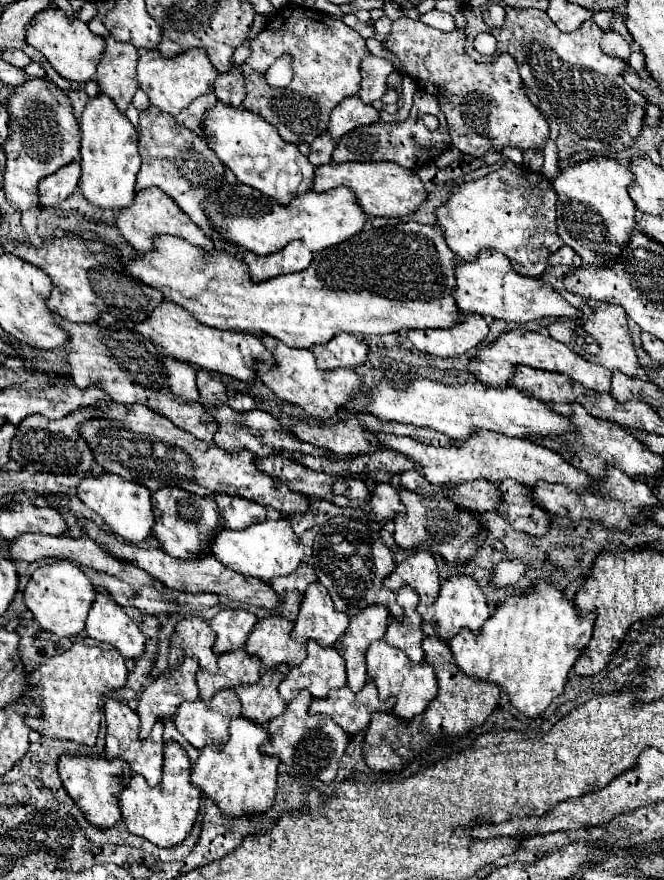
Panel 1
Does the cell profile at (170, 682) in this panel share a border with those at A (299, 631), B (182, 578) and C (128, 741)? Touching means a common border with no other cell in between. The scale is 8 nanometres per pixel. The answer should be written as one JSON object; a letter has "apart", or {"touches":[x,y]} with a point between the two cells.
{"A":"apart","B":"apart","C":{"touches":[139,726]}}

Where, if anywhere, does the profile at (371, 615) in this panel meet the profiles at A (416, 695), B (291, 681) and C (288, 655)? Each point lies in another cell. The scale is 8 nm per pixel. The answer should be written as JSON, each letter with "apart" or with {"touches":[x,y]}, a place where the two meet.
{"A":{"touches":[365,657]},"B":{"touches":[344,663]},"C":"apart"}

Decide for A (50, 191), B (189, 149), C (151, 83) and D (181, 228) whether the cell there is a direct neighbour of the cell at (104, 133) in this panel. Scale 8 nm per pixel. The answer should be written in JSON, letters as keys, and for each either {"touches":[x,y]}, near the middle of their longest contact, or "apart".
{"A":{"touches":[81,174]},"B":{"touches":[140,164]},"C":"apart","D":{"touches":[129,205]}}

